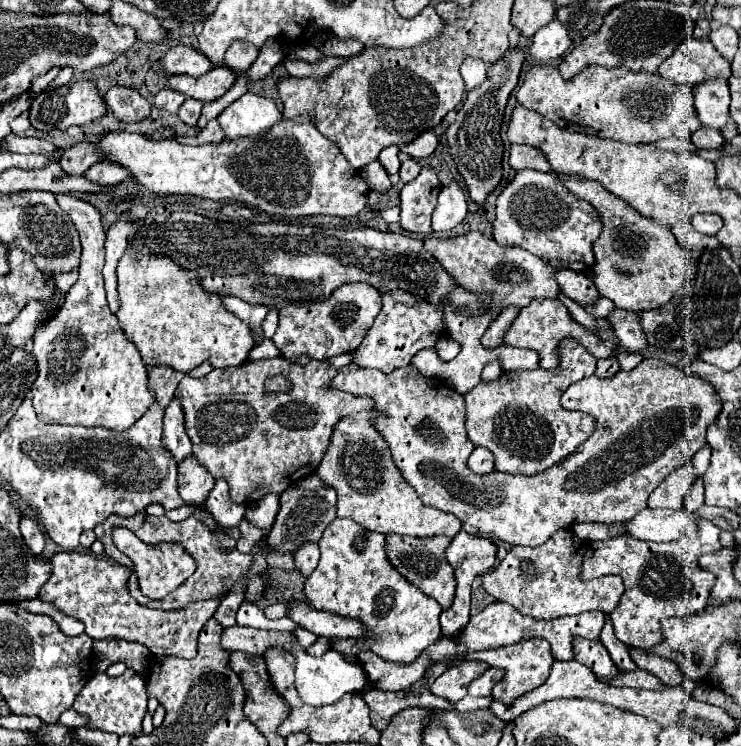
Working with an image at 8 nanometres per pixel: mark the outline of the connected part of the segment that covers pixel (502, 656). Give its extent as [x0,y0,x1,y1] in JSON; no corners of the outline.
[468,639,552,703]

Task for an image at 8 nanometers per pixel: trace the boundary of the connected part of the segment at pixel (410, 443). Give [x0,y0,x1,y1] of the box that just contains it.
[332,359,722,547]

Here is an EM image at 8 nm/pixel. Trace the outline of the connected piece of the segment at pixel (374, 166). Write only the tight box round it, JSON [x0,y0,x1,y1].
[360,161,392,191]

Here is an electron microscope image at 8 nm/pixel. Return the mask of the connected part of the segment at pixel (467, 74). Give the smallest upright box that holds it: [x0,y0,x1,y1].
[462,59,486,93]

